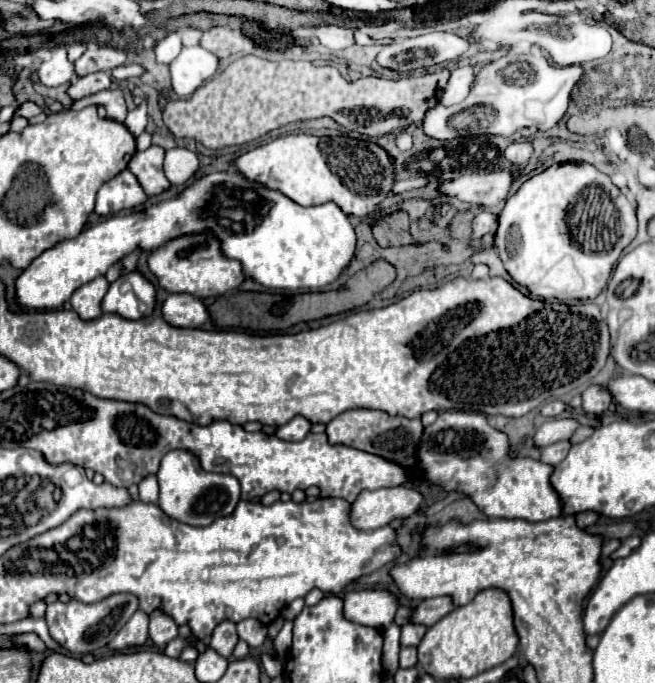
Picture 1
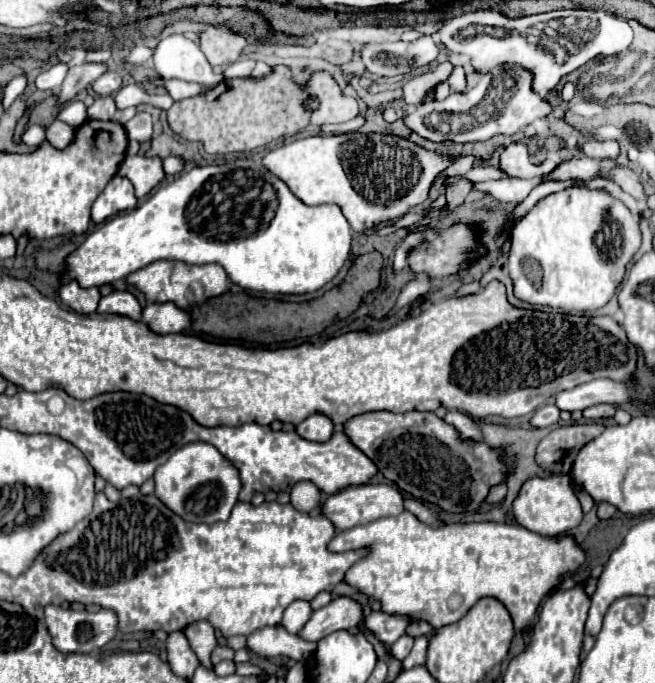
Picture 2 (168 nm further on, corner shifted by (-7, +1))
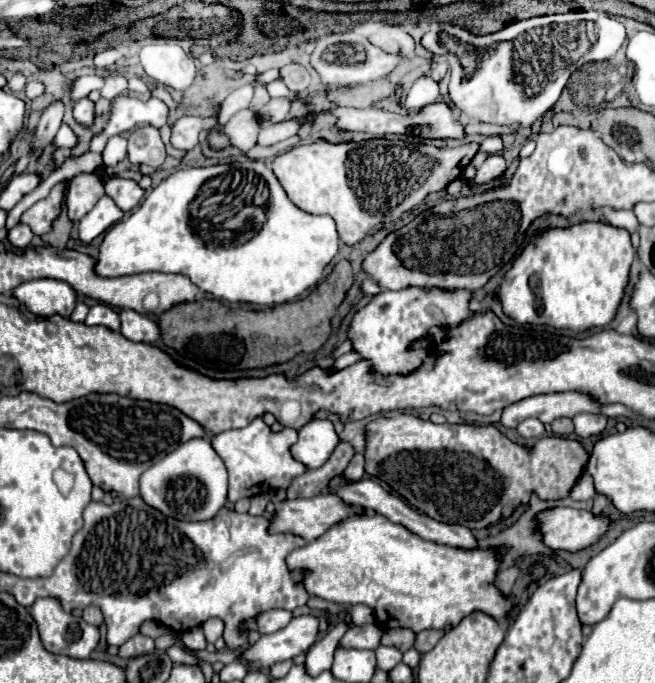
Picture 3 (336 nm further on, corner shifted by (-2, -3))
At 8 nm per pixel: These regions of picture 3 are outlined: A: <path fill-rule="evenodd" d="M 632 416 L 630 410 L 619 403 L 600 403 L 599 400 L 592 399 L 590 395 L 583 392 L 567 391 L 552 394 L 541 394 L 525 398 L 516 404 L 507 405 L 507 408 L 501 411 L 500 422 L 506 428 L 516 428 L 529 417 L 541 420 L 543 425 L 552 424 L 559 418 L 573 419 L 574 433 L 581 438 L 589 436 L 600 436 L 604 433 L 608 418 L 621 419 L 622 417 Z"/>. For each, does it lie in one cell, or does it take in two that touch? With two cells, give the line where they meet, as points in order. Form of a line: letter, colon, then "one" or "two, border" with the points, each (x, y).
A: two, border (608, 417), (598, 412), (579, 412), (571, 418)

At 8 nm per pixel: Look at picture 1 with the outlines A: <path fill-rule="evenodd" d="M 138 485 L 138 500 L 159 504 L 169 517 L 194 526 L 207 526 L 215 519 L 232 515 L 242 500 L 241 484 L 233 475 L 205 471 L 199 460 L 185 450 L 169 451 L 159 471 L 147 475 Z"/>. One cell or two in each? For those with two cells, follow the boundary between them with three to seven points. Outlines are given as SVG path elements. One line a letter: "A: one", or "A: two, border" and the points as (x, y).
A: two, border (156, 474), (159, 490), (158, 503)

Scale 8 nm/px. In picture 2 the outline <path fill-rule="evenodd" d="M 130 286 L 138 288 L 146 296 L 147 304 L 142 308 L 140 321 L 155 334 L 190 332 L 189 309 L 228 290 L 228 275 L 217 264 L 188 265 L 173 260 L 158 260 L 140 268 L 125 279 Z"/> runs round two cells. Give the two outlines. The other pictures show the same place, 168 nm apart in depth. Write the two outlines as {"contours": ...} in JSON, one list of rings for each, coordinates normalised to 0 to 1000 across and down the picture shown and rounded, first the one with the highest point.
{"contours":[[[[241,381],[226,387],[221,392],[202,398],[191,410],[195,417],[211,422],[223,433],[226,444],[263,442],[281,455],[308,447],[321,436],[336,433],[348,425],[350,419],[348,403],[344,403],[342,392],[331,387],[287,388],[264,381]]],[[[263,442],[224,444],[217,451],[214,470],[237,489],[290,486],[289,455],[276,454]]]]}

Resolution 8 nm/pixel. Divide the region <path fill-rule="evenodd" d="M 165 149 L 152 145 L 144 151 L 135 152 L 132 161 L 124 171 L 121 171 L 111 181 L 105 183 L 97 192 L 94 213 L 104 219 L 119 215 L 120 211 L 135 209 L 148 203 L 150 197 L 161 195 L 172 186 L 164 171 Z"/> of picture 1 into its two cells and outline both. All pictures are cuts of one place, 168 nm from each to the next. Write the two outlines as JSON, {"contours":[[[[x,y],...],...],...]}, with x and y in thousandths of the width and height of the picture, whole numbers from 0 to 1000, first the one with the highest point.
{"contours":[[[[232,212],[220,221],[206,223],[195,247],[209,259],[226,288],[237,288],[255,280],[263,268],[250,250],[252,218]]],[[[194,246],[148,281],[144,312],[154,321],[165,319],[192,306],[215,303],[226,297],[227,290],[209,259]]]]}

